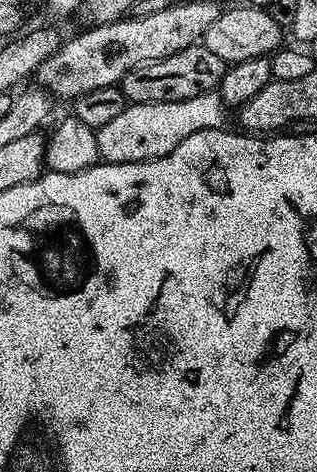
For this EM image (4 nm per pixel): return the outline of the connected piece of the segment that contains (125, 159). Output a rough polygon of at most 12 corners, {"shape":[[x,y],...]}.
{"shape":[[222,95],[133,103],[97,128],[99,158],[165,157],[222,128]]}

